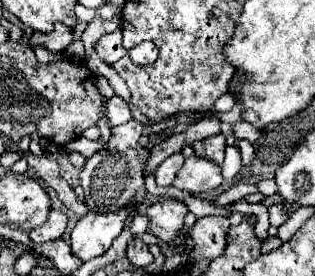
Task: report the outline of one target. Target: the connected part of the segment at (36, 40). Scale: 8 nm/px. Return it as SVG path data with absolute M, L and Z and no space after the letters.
M55 24L51 32L33 32L29 40L33 46L43 46L51 52L63 52L65 46L73 40L73 30L65 24Z

